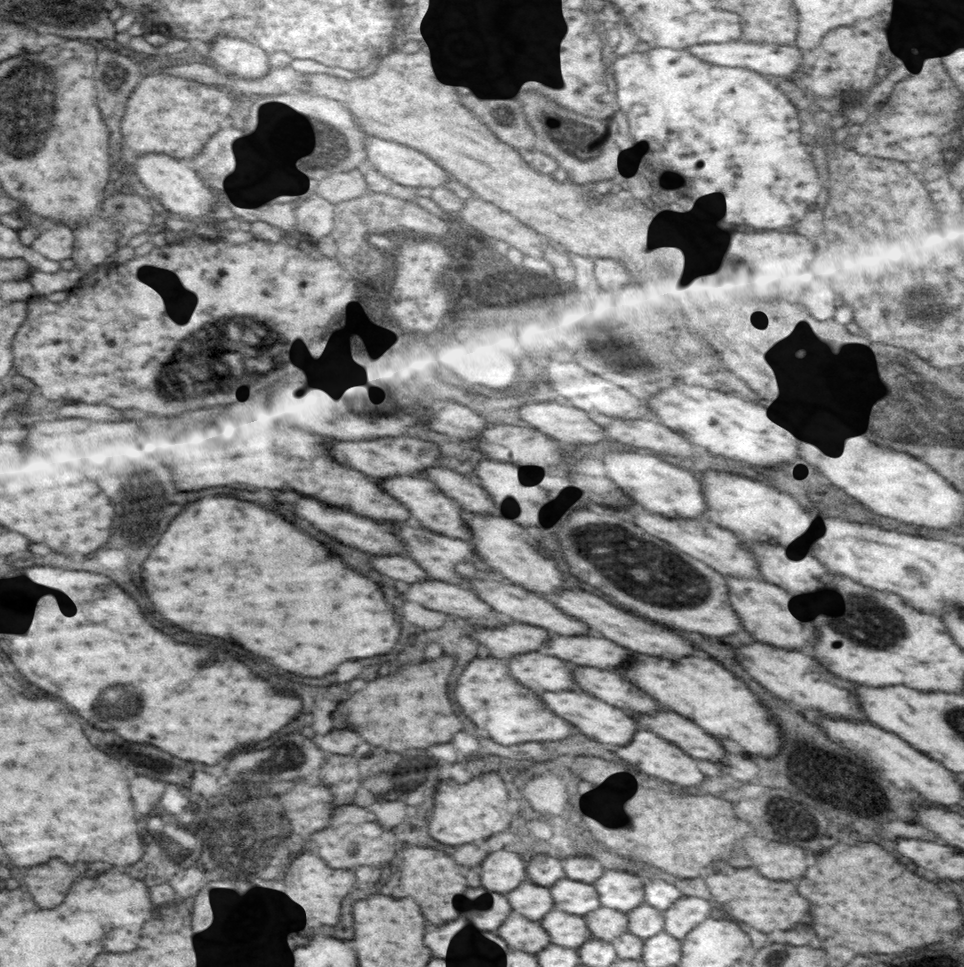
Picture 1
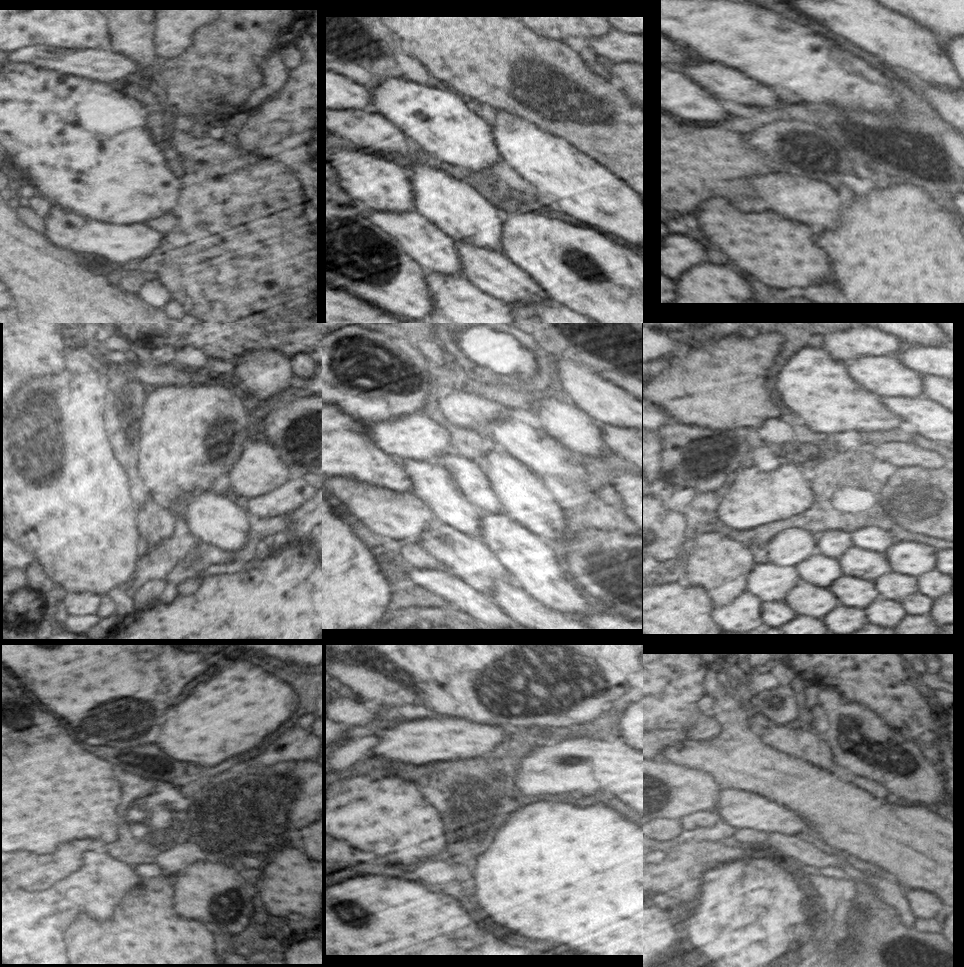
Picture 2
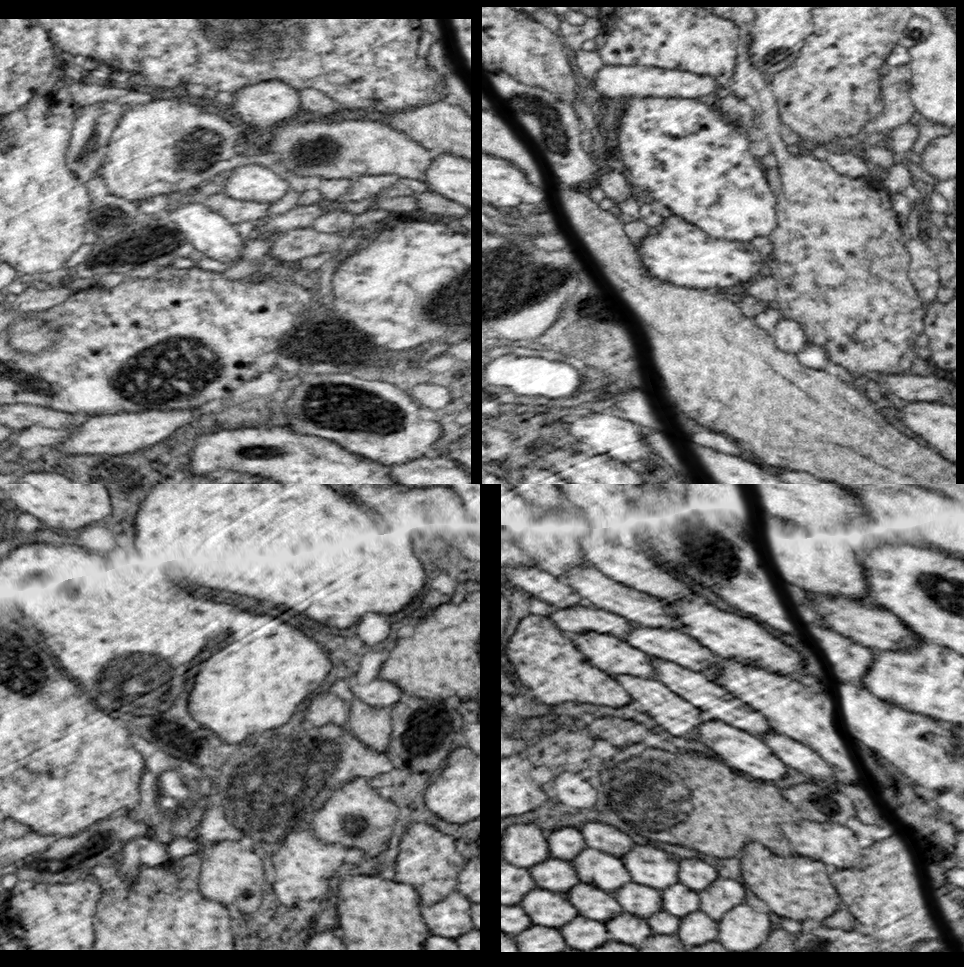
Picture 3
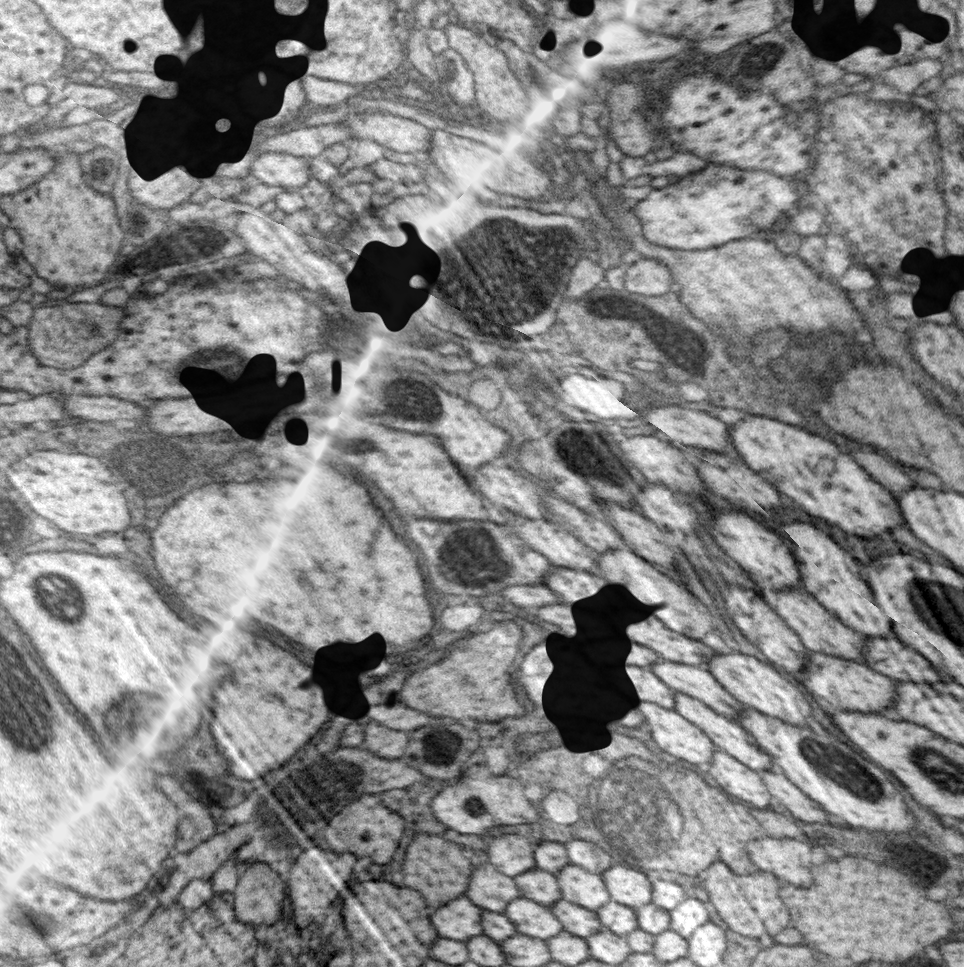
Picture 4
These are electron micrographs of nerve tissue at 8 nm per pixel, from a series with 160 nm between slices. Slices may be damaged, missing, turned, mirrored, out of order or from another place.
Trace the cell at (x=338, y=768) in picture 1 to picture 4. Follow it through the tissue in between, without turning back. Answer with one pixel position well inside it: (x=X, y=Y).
(x=387, y=744)

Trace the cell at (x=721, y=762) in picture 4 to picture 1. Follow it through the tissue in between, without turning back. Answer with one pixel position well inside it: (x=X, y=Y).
(x=652, y=755)

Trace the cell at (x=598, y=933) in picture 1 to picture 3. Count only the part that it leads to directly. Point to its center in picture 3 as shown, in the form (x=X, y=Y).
(x=642, y=901)

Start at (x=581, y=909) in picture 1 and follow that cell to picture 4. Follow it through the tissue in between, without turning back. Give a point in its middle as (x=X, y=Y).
(x=579, y=886)

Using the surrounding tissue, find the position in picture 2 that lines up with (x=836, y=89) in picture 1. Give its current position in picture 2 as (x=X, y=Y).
(x=207, y=88)

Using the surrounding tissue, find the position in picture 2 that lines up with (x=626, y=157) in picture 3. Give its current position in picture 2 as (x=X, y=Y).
(x=8, y=137)

